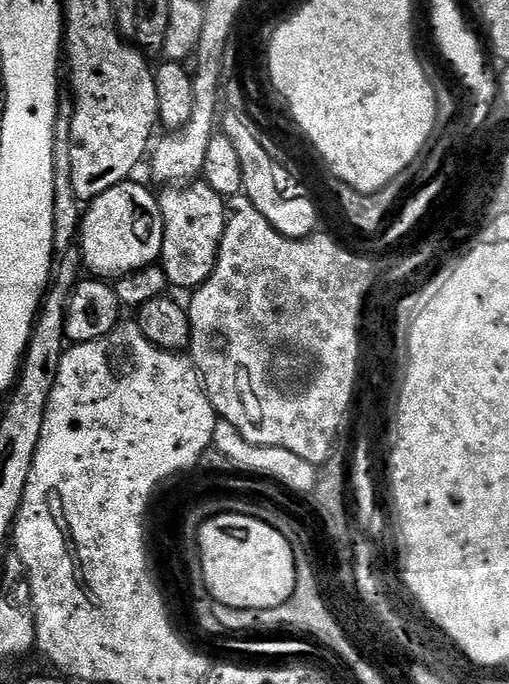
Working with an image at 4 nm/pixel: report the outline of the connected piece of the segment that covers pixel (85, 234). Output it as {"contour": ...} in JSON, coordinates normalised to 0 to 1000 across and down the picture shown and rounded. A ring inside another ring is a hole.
{"contour":[[[246,266],[216,272],[208,284],[185,289],[163,311],[153,344],[161,386],[189,406],[251,404],[273,392],[308,385],[318,365],[322,326],[308,282],[275,269]],[[165,373],[165,380],[163,374]],[[220,404],[220,405],[212,405]]]}

